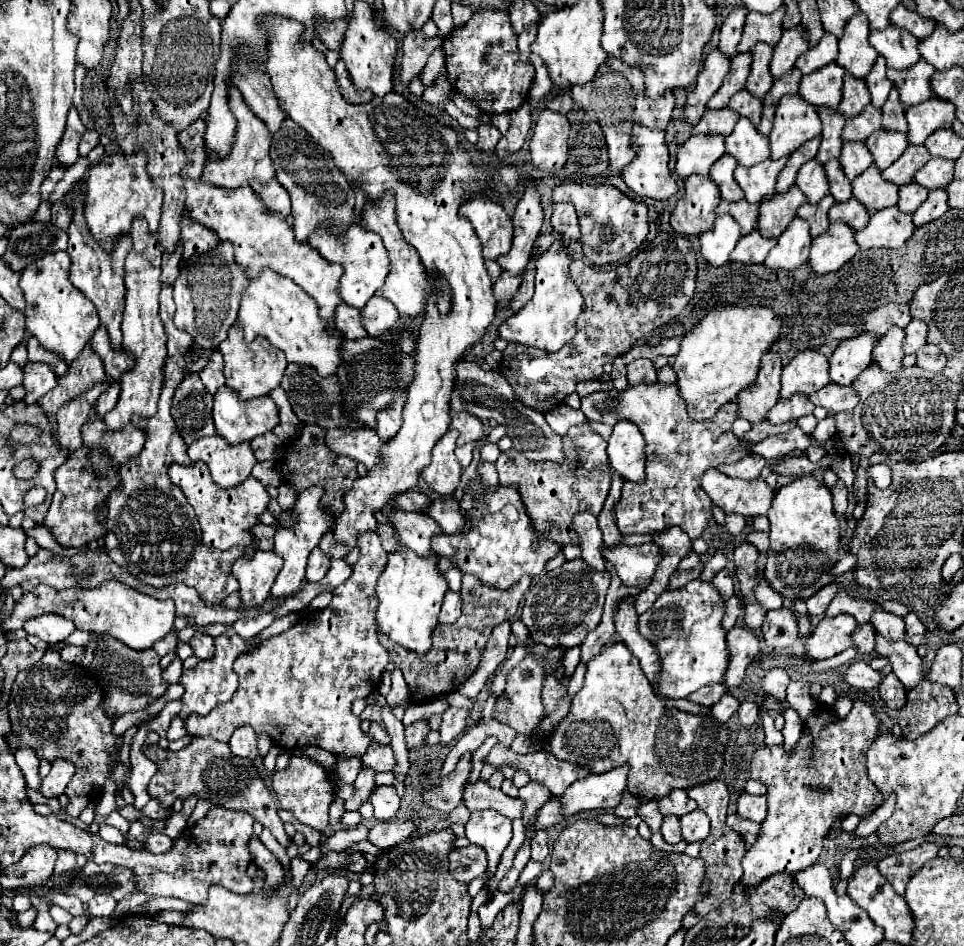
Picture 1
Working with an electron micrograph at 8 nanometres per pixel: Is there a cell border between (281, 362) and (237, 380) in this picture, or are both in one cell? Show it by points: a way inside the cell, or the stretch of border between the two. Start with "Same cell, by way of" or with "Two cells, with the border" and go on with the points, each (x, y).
Same cell, by way of (259, 374)

